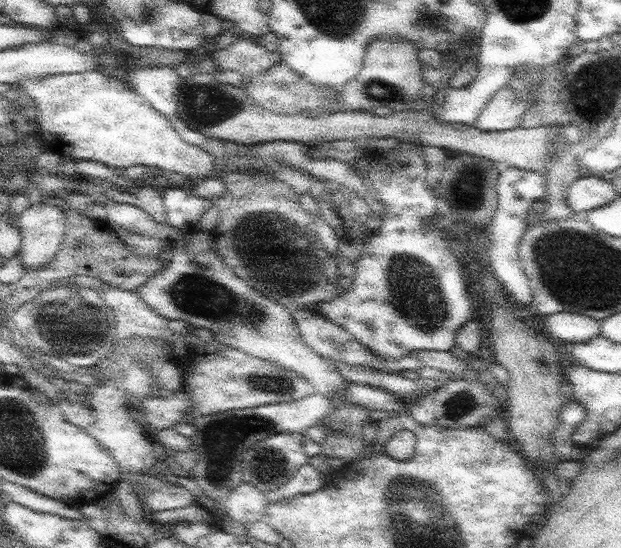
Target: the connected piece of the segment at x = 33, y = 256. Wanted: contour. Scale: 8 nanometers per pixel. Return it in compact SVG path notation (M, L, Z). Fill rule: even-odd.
M42 202L31 205L30 208L18 215L18 227L22 238L19 254L24 272L37 272L55 258L64 239L66 229L65 207L47 205Z

